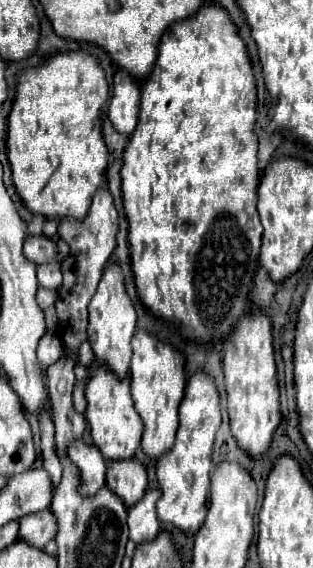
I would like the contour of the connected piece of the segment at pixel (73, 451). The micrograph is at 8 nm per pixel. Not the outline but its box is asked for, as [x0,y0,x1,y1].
[67,439,105,495]

